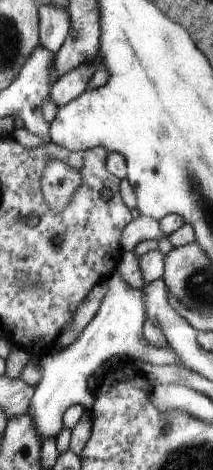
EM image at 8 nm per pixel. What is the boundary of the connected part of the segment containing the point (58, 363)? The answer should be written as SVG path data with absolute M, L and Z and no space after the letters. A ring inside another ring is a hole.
M117 270L105 280L105 284L107 284L107 294L103 296L101 306L99 306L97 314L93 316L93 320L77 336L75 344L67 346L65 350L55 352L53 356L45 354L41 358L43 378L35 388L29 410L27 410L27 416L31 418L31 428L37 434L41 444L47 440L55 440L57 434L63 430L63 414L69 406L81 404L81 406L85 406L85 410L91 408L93 392L87 388L87 380L93 376L95 368L103 366L103 362L109 360L109 356L123 354L129 360L141 358L153 366L185 368L183 360L179 358L179 354L175 350L151 350L151 346L139 344L139 336L143 332L143 322L147 316L147 304L143 300L145 286L135 288L135 286L127 284Z

